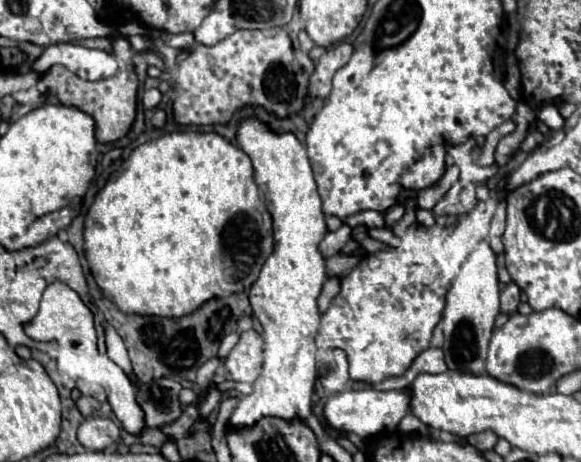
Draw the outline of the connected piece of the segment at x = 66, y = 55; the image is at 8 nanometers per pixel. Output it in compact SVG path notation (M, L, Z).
M71 43L49 45L43 55L35 61L33 69L37 73L45 73L53 65L65 65L69 71L89 81L109 79L119 71L119 61L113 55Z

